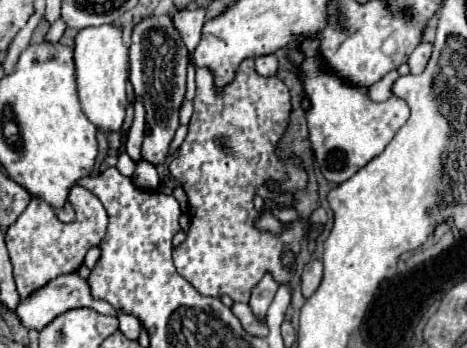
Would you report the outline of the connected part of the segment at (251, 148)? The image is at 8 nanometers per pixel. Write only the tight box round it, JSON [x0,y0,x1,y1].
[168,58,308,302]

